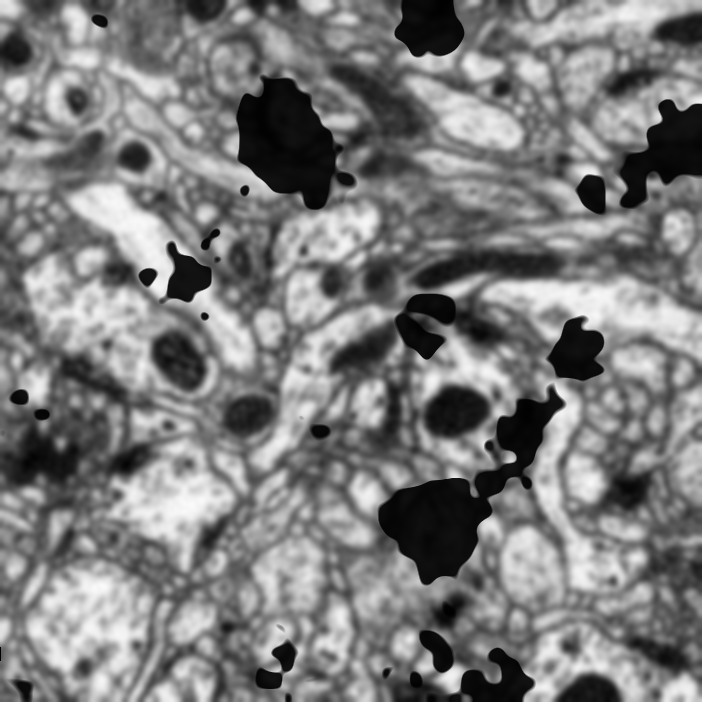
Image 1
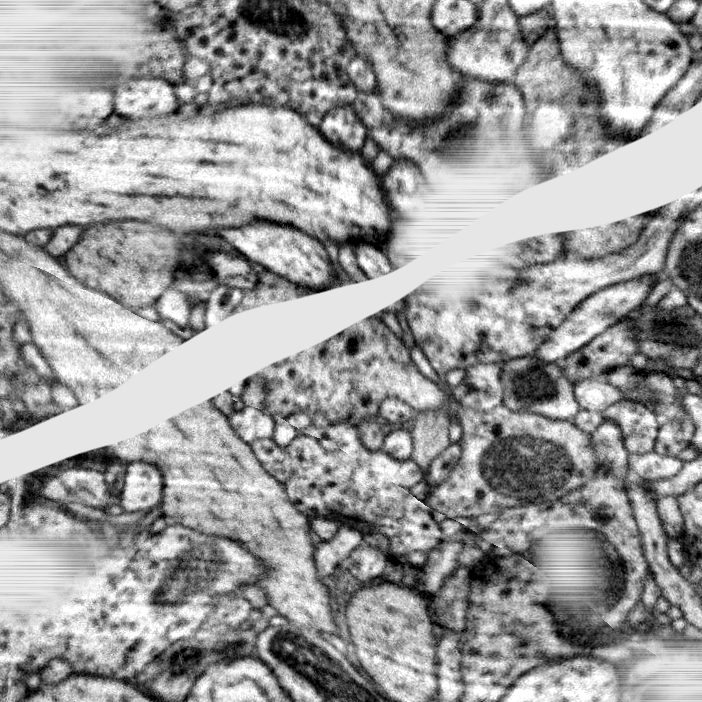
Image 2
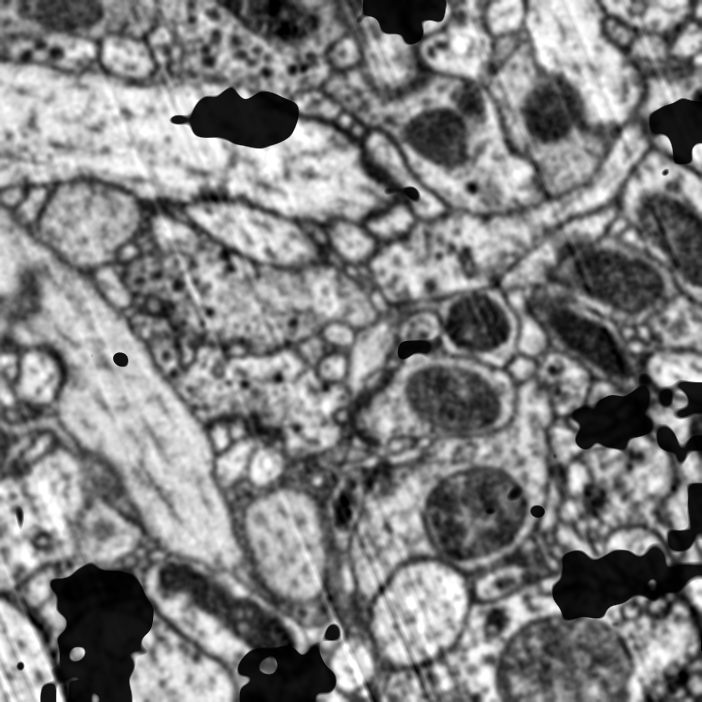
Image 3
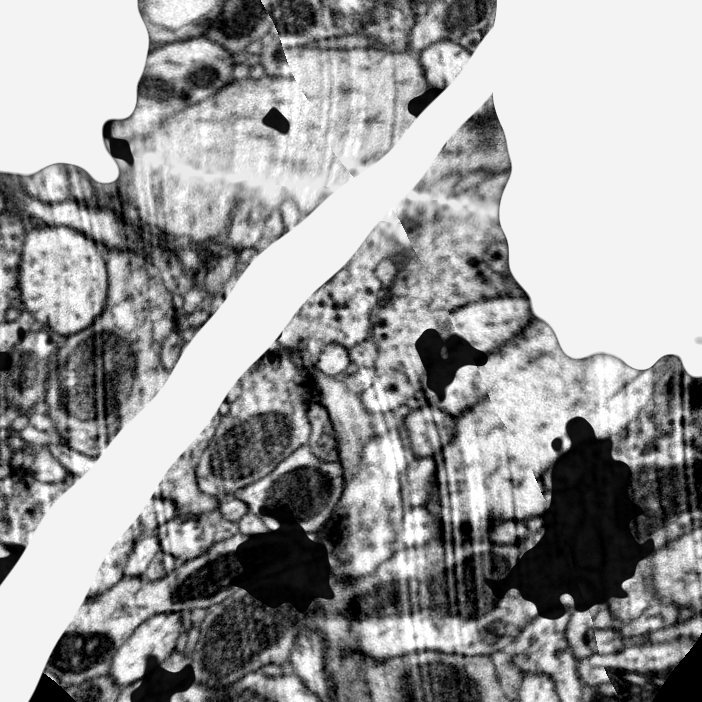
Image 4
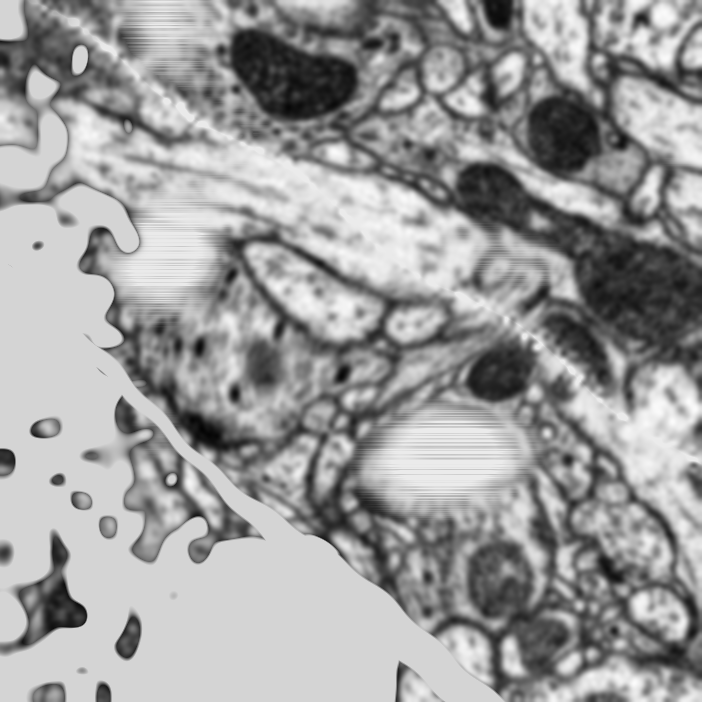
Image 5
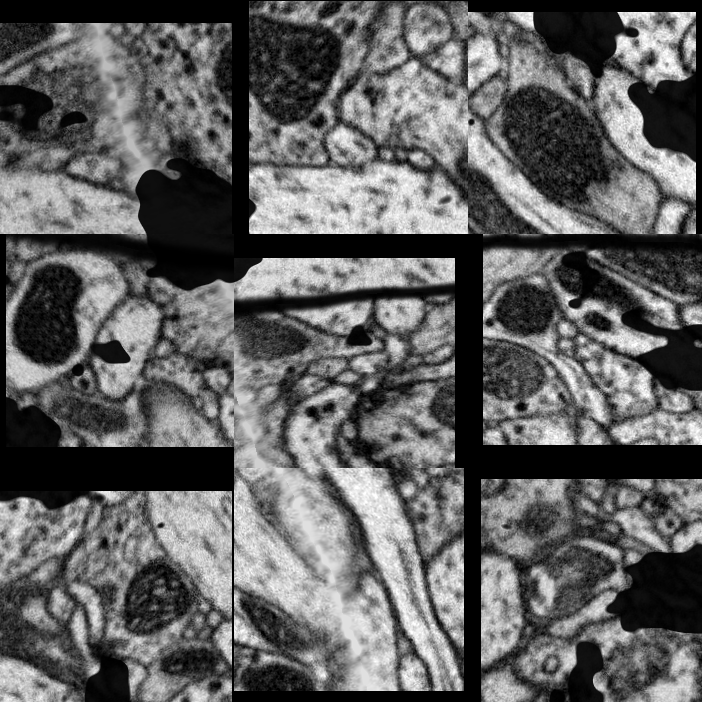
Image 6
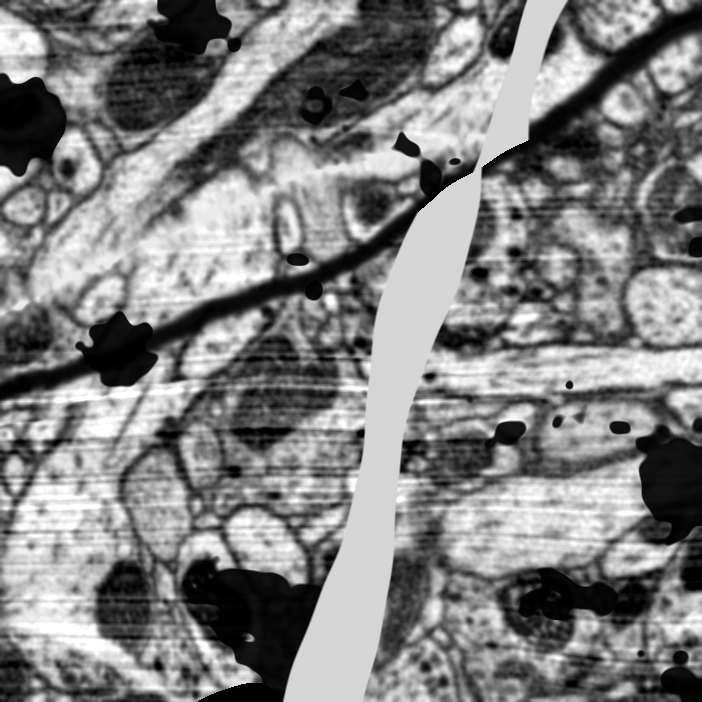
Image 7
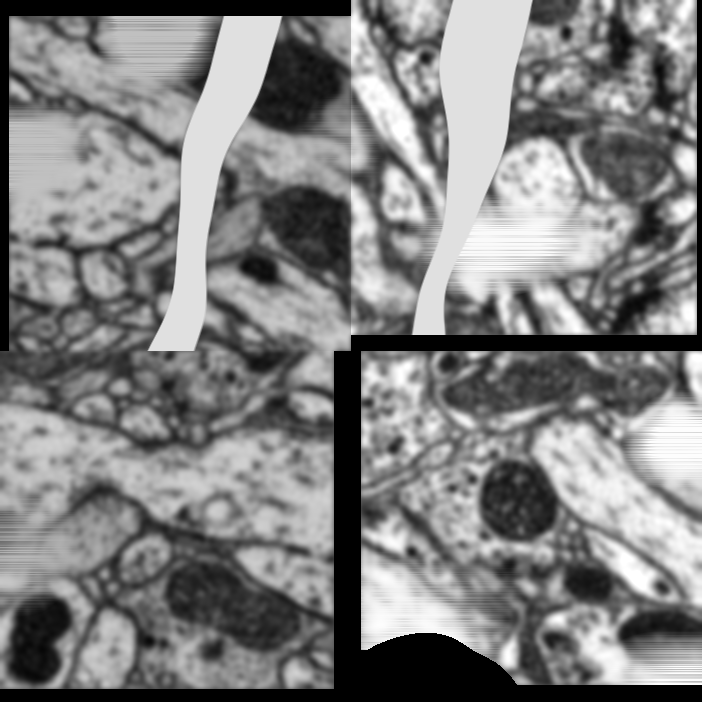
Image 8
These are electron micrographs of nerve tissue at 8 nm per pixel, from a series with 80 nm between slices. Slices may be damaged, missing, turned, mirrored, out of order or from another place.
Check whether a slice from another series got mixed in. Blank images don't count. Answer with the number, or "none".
1

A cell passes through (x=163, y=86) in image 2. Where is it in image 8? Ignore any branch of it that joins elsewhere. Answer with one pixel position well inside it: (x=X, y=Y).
(x=147, y=425)

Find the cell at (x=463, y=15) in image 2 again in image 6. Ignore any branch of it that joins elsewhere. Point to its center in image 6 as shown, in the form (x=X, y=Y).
(x=429, y=28)

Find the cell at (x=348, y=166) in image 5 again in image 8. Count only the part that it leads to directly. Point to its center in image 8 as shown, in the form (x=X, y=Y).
(x=313, y=407)

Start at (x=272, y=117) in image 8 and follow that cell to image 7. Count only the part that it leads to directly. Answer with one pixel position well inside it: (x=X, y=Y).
(x=136, y=89)

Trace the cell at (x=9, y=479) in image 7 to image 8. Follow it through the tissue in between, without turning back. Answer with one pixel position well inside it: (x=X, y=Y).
(x=99, y=407)

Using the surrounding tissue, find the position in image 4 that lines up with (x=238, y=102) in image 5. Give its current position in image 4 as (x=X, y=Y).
(x=665, y=446)

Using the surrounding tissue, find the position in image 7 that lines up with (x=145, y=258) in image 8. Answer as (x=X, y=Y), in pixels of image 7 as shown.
(x=308, y=229)

